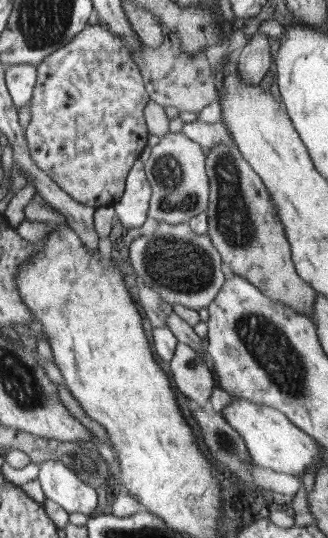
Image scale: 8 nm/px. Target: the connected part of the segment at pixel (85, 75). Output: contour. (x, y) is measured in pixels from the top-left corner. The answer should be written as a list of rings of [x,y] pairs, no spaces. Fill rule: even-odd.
[[[100,24],[87,25],[72,41],[59,50],[54,51],[49,58],[45,58],[37,67],[37,80],[31,97],[30,111],[31,119],[28,127],[25,128],[26,139],[31,159],[37,166],[47,173],[72,199],[82,202],[86,206],[99,208],[102,206],[113,206],[120,202],[120,198],[125,194],[125,183],[129,177],[129,171],[136,161],[136,153],[146,147],[148,141],[148,131],[144,123],[144,107],[148,105],[148,89],[145,87],[144,76],[133,59],[129,48],[120,37],[114,34],[110,29],[102,27]]]

